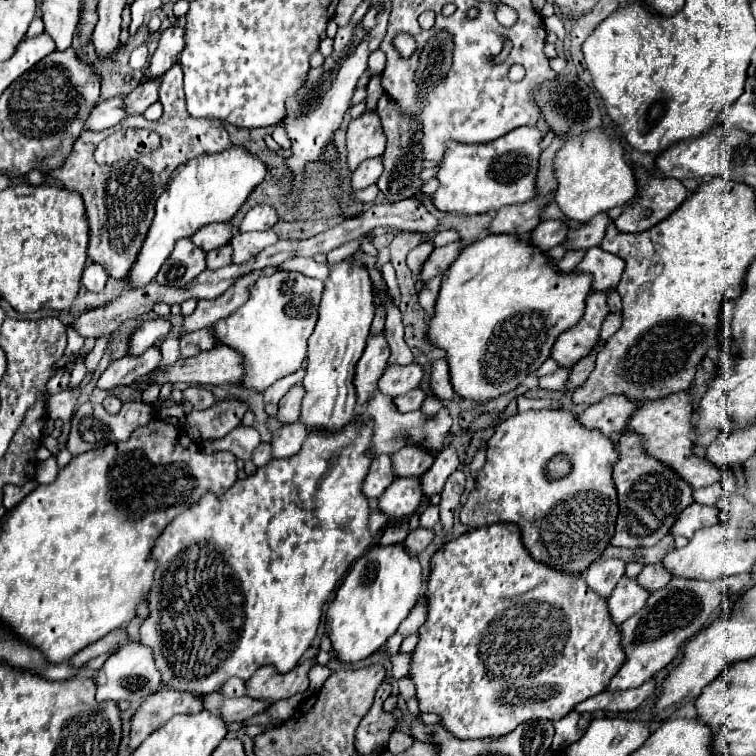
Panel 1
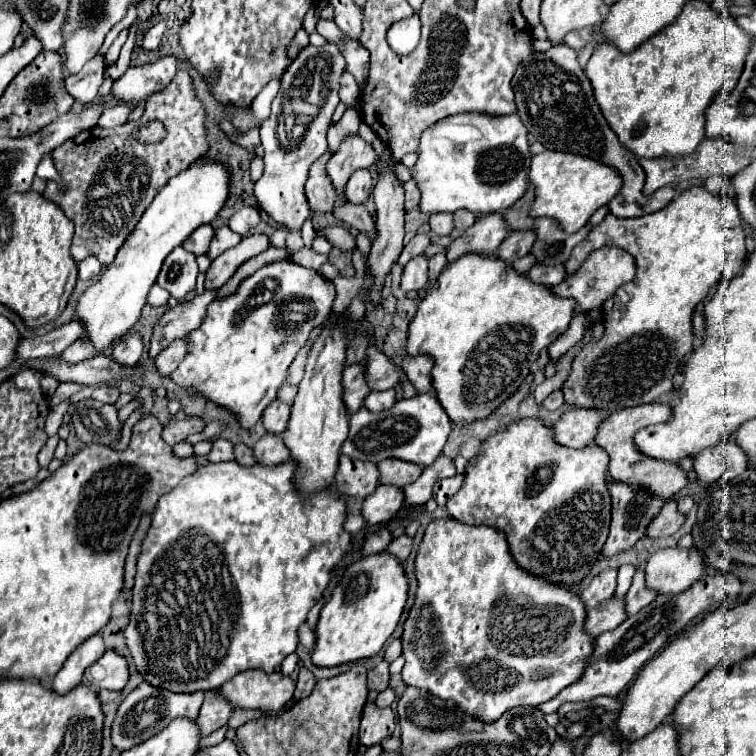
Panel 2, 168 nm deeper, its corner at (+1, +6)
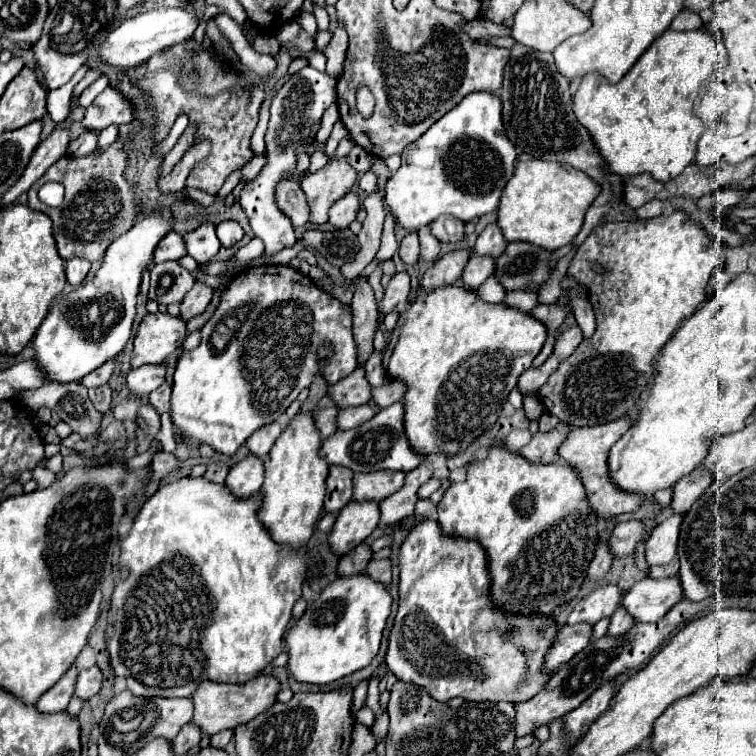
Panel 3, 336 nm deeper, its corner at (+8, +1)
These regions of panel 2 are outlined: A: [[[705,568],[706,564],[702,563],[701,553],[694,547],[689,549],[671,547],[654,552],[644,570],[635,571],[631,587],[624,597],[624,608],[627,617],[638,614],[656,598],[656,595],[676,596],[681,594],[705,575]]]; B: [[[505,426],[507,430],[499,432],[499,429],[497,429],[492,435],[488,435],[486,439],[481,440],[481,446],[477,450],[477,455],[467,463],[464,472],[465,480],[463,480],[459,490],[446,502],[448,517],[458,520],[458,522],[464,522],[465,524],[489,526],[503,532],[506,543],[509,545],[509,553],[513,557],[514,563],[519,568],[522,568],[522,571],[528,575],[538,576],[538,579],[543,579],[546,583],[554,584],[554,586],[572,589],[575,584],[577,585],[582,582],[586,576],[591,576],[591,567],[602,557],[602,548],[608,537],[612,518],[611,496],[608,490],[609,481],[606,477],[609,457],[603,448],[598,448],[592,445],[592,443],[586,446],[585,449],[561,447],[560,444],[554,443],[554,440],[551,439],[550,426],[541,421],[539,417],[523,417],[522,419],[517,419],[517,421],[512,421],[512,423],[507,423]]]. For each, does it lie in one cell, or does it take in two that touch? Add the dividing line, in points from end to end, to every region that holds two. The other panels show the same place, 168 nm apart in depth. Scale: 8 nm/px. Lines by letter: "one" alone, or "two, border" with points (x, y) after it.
A: two, border (644, 570), (645, 585), (655, 595)
B: one

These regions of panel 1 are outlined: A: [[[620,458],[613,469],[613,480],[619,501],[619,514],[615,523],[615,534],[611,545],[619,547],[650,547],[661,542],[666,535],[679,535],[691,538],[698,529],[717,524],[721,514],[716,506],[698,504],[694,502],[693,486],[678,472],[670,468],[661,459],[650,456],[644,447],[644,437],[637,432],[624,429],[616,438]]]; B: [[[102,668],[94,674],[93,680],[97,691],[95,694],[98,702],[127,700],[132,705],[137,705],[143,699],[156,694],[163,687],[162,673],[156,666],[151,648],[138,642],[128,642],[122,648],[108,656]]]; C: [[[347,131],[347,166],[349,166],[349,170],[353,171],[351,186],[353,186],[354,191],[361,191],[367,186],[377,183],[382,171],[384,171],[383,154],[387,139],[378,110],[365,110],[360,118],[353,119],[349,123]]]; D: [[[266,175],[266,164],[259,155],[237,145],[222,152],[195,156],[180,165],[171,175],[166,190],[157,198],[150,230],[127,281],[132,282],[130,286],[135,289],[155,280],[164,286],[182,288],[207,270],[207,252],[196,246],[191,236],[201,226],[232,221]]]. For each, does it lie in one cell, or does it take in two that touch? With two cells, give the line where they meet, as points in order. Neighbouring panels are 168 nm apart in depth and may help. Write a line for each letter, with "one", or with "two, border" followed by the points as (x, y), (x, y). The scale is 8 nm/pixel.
A: two, border (694, 502), (690, 503), (677, 516), (676, 521), (668, 532), (669, 534)
B: one
C: two, border (382, 155), (366, 158), (353, 171)
D: two, border (190, 238), (182, 237), (174, 243), (172, 250), (162, 262), (154, 279)

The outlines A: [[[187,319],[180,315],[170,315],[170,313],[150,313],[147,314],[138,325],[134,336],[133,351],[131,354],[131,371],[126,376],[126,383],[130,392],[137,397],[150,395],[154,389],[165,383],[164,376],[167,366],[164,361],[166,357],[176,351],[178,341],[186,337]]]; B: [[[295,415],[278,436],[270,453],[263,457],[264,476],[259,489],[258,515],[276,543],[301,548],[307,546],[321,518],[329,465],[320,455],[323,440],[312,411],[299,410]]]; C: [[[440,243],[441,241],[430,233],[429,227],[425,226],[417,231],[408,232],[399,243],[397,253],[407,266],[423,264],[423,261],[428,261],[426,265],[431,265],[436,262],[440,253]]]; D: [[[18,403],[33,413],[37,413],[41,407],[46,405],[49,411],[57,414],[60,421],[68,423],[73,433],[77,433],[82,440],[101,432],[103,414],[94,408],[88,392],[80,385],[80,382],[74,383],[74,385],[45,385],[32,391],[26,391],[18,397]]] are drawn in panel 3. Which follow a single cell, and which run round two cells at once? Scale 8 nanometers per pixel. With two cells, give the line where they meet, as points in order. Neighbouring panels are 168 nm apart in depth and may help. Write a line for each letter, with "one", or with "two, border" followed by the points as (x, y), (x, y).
A: two, border (163, 362), (147, 363), (131, 368)
B: one
C: two, border (417, 231), (420, 246), (419, 262)
D: one

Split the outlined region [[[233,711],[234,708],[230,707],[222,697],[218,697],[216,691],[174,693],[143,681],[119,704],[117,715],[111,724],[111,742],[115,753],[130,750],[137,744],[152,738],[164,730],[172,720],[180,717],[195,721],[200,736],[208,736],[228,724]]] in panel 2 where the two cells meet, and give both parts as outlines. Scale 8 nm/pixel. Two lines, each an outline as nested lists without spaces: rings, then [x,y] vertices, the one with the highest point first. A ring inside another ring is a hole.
[[[140,682],[128,696],[123,699],[117,709],[117,715],[111,724],[111,742],[115,753],[130,750],[137,744],[145,742],[164,730],[176,718],[195,721],[204,702],[205,693],[174,693],[170,690],[151,686],[147,682]]]
[[[205,691],[204,693],[204,702],[195,720],[202,737],[228,724],[229,717],[234,711],[234,708],[230,707],[222,697],[216,695],[216,691]]]

